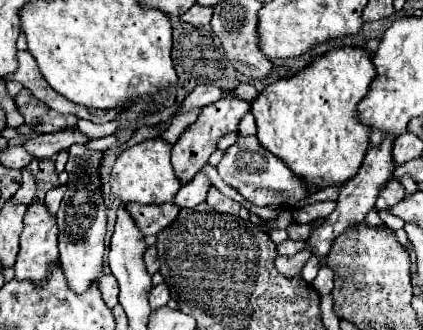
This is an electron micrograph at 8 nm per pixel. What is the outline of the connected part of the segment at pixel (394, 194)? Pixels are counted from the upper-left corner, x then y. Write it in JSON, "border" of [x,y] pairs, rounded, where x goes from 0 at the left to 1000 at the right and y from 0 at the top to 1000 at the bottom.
{"border":[[[927,542],[922,555],[913,555],[913,567],[898,579],[894,591],[894,609],[889,609],[889,639],[903,639],[903,633],[922,633],[931,621],[941,621],[950,603],[955,603],[955,567],[946,548]]]}

